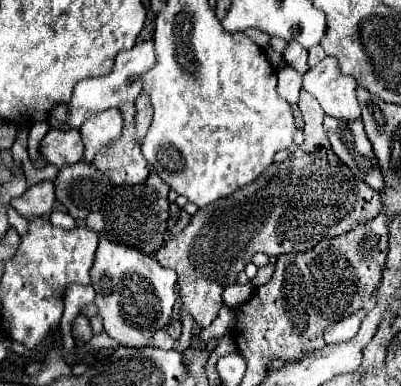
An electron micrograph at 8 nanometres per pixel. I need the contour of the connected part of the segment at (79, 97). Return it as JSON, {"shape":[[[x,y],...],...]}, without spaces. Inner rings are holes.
{"shape":[[[152,40],[136,44],[130,50],[122,50],[116,56],[116,64],[114,64],[112,74],[108,74],[104,78],[82,80],[82,82],[76,84],[72,100],[68,104],[68,116],[60,124],[66,124],[70,128],[80,128],[88,114],[102,112],[102,110],[108,110],[108,108],[116,108],[116,106],[126,104],[126,102],[134,102],[138,98],[138,94],[142,92],[142,74],[148,72],[150,68],[154,68],[154,64],[156,64],[156,52],[154,52],[154,42]]]}

